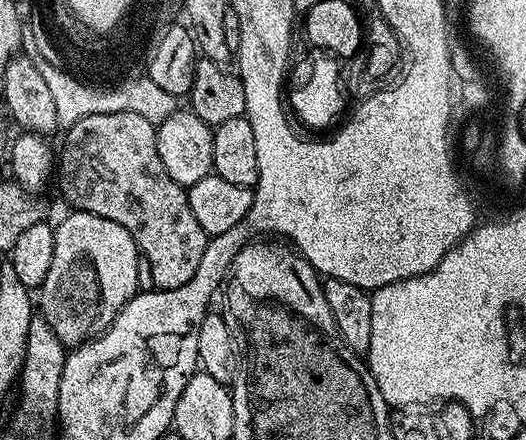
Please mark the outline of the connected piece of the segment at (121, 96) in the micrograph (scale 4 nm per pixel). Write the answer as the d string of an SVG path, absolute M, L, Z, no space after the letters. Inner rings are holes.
M31 31L21 36L20 47L23 56L31 57L38 71L42 71L42 80L47 84L50 95L54 99L54 107L58 110L61 126L73 125L78 119L86 119L86 115L118 111L130 111L134 115L142 115L142 119L150 119L152 125L158 126L166 119L170 119L170 115L174 115L178 107L177 97L162 91L162 87L158 87L158 83L154 83L154 79L150 79L147 75L140 75L133 81L124 81L121 85L114 86L112 90L95 89L94 86L87 85L89 83L87 80L65 71L59 64L48 62L42 54L36 52L35 35Z

